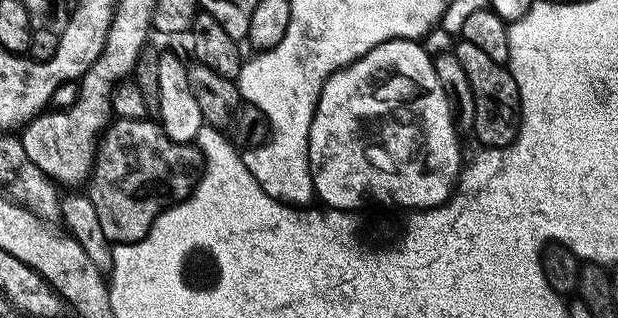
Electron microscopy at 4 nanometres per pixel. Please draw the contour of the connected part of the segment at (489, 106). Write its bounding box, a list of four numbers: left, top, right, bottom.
[454,40,520,149]

